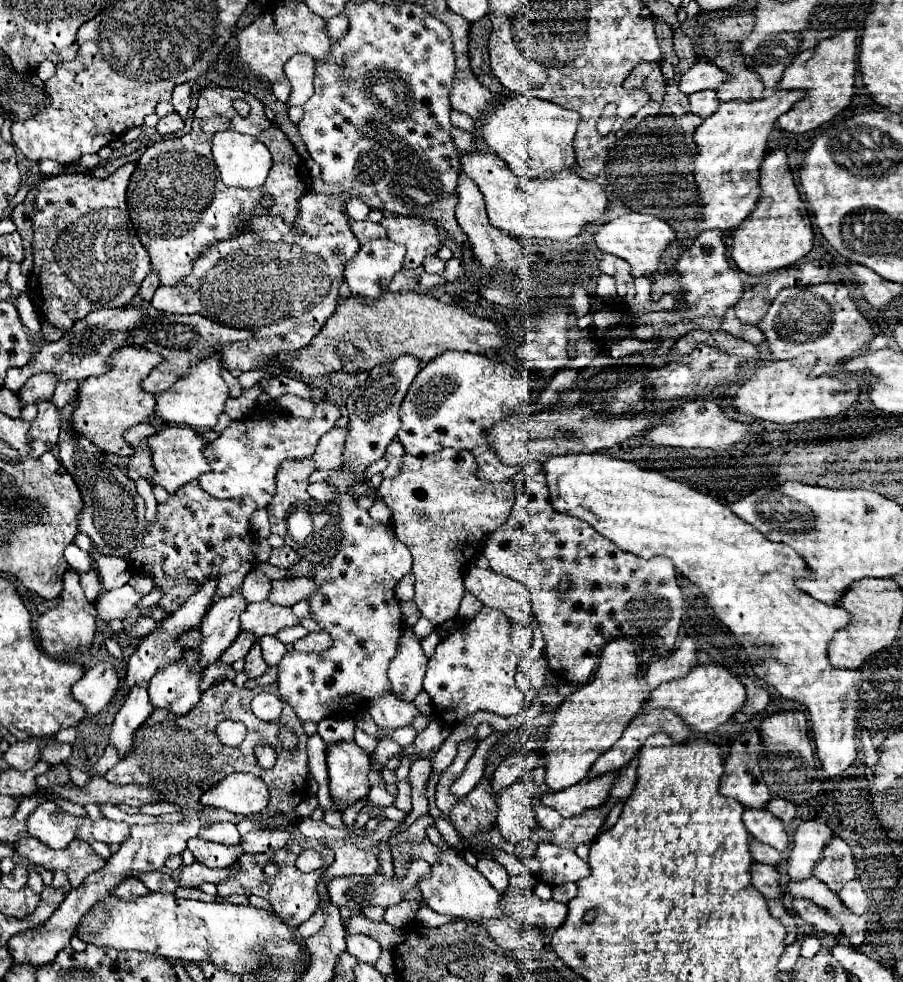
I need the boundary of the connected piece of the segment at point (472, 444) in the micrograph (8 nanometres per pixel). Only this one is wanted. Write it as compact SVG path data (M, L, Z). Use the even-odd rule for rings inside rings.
M444 352L430 360L414 382L410 384L402 406L400 406L400 430L396 438L404 446L404 450L412 456L422 456L422 454L432 454L442 448L454 448L454 450L486 450L488 442L482 436L486 428L494 426L498 420L506 418L504 408L516 408L526 400L526 396L534 390L534 376L532 372L520 372L520 368L508 366L504 362L492 360L482 354L472 354L472 352Z

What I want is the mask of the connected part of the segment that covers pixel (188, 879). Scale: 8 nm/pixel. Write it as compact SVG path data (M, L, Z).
M194 862L194 864L182 868L182 872L178 876L178 886L182 886L182 888L198 888L202 882L220 884L226 878L230 878L232 872L234 872L234 868L238 868L238 866L240 866L240 862L232 864L230 868L218 870L218 868L208 868L204 864L200 864L200 862Z

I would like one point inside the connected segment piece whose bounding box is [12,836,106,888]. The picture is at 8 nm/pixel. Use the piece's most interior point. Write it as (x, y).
(78, 860)

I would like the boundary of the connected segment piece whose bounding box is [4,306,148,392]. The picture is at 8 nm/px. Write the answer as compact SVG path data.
M134 306L116 308L116 310L104 308L100 312L92 312L84 320L78 320L78 324L74 324L74 328L70 332L66 332L58 342L44 344L32 362L28 362L22 368L10 368L6 374L6 380L4 380L4 388L8 388L10 392L18 392L30 376L40 374L40 372L54 374L58 382L68 382L68 380L82 382L90 376L104 374L104 370L108 368L106 360L108 360L110 352L120 348L126 342L126 332L130 332L130 328L134 328L134 324L142 324L142 320L146 320L146 316L148 316L146 310L134 308Z

